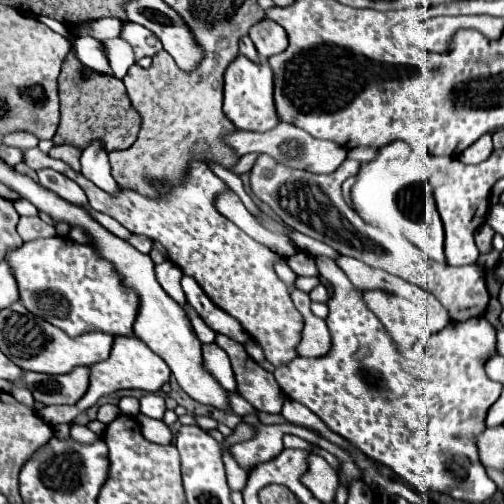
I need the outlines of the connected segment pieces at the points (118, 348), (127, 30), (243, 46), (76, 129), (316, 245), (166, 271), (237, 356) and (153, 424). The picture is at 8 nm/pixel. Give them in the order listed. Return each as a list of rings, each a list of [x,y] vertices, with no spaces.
[[[116,337],[108,361],[92,365],[90,371],[92,371],[92,375],[90,375],[90,387],[88,387],[86,395],[76,405],[72,405],[72,407],[68,407],[68,405],[46,407],[46,409],[42,409],[38,413],[48,425],[70,423],[76,415],[80,415],[82,411],[86,411],[88,407],[92,407],[100,397],[110,395],[110,393],[114,393],[118,389],[142,389],[142,391],[154,393],[162,385],[166,385],[170,381],[170,369],[168,369],[168,365],[152,349],[148,349],[144,345],[144,341],[138,341],[138,337]]]
[[[128,23],[122,29],[122,39],[126,39],[132,47],[134,47],[134,55],[136,59],[142,57],[154,57],[158,51],[162,51],[162,43],[158,41],[158,37],[154,33],[150,33],[146,27],[136,25],[136,23]]]
[[[242,37],[242,39],[240,39],[240,53],[246,55],[250,61],[260,61],[258,51],[256,51],[256,47],[252,45],[250,37]]]
[[[74,47],[66,55],[62,73],[58,77],[58,95],[60,95],[60,125],[54,135],[54,145],[74,145],[84,149],[92,139],[102,139],[106,151],[120,151],[130,147],[136,141],[140,131],[140,115],[132,109],[132,103],[126,95],[124,83],[116,77],[88,71],[76,57]]]
[[[289,229],[288,236],[301,251],[305,251],[314,257],[324,255],[336,260],[336,257],[340,256],[340,254],[330,246],[304,234],[300,234],[300,232]]]
[[[166,261],[162,265],[156,265],[156,277],[158,277],[158,283],[162,285],[162,289],[174,299],[178,301],[180,305],[186,305],[186,297],[182,293],[182,287],[180,287],[180,277],[182,277],[182,271],[172,263],[172,261]]]
[[[224,335],[216,337],[216,343],[228,353],[234,377],[238,383],[238,393],[252,403],[258,411],[280,413],[286,395],[280,385],[274,381],[274,375],[264,371],[254,359],[248,357],[244,347]]]
[[[142,413],[136,419],[140,423],[140,429],[142,429],[142,435],[146,437],[146,441],[156,443],[156,445],[168,445],[172,441],[172,433],[170,433],[170,429],[166,427],[164,421],[150,419],[150,417],[142,415]]]

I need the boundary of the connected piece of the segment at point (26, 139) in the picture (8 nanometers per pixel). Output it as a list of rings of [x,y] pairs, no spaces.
[[[14,131],[14,133],[4,135],[4,137],[2,137],[2,143],[10,145],[10,147],[18,147],[18,149],[30,149],[30,147],[36,147],[36,145],[38,145],[38,139],[36,139],[32,133]]]

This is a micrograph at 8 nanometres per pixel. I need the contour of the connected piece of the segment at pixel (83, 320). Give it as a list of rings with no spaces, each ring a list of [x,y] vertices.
[[[68,237],[38,239],[24,243],[22,249],[10,251],[6,255],[6,261],[10,263],[14,277],[18,281],[20,301],[24,303],[24,307],[36,317],[46,319],[48,323],[60,327],[70,337],[78,337],[90,331],[104,331],[110,335],[132,333],[132,325],[138,315],[138,295],[122,283],[122,277],[118,275],[114,265],[104,257],[100,257],[96,249],[92,249],[90,245],[80,245]]]

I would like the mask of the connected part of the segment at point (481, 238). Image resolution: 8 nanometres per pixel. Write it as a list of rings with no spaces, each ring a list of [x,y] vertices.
[[[488,223],[476,233],[476,245],[478,245],[478,249],[482,249],[482,253],[492,249],[492,235],[494,235],[494,231],[490,229]]]

